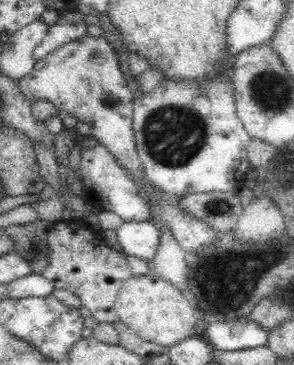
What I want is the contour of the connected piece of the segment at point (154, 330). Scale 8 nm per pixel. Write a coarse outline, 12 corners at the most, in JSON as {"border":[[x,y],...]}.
{"border":[[157,274],[128,278],[115,311],[171,347],[200,333],[194,303]]}

